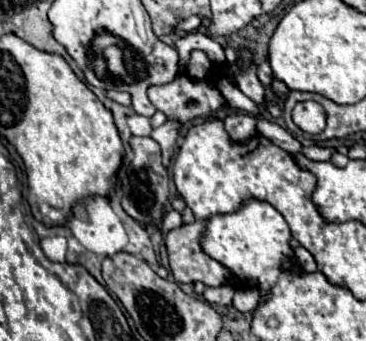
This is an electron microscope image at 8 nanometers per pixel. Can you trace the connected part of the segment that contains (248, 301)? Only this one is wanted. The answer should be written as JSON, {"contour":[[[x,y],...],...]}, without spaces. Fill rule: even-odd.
{"contour":[[[236,289],[232,305],[240,313],[252,313],[258,307],[258,301],[260,301],[260,293],[256,289]]]}

